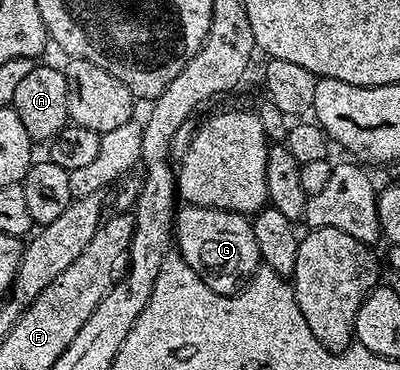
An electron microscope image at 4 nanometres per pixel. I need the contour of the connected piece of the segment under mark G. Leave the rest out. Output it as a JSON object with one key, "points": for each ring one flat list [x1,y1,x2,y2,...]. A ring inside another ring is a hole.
{"points":[[186,203,177,210,172,237,178,256,200,275,213,293,233,295,239,292,260,268,260,247,256,247,254,227,245,213]]}

